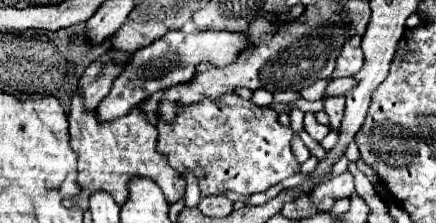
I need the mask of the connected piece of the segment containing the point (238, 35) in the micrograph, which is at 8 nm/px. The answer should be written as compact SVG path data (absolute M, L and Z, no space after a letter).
M171 30L159 40L155 40L151 46L139 50L133 54L131 62L125 66L121 76L115 80L109 96L101 100L97 106L97 114L101 120L115 120L123 114L127 114L133 106L141 104L147 96L155 94L161 88L171 88L173 84L183 84L193 78L193 68L197 64L209 62L217 66L227 66L233 60L237 60L239 52L247 48L253 42L253 38L247 32L195 32L185 34L179 30Z

